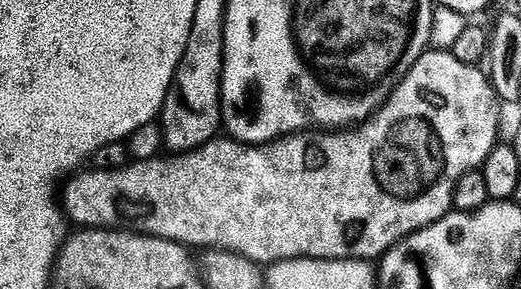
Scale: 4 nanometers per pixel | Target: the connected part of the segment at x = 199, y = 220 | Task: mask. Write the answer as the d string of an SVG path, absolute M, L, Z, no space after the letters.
M427 51L410 68L408 75L404 75L401 83L391 91L390 98L370 118L353 127L346 127L341 131L291 133L288 137L268 141L265 145L248 145L233 139L225 139L226 141L215 139L187 153L159 155L153 161L134 161L123 165L121 169L91 168L90 173L79 172L65 182L64 213L73 224L75 221L78 227L115 228L119 231L133 231L147 237L159 237L165 241L177 241L178 244L193 247L195 250L198 248L202 249L201 251L234 252L240 256L246 256L248 260L254 261L261 267L269 267L277 261L291 261L291 259L301 257L311 257L317 261L373 262L375 259L385 257L405 237L419 233L421 229L426 229L451 212L456 183L468 170L481 169L489 153L493 151L495 145L499 144L498 105L500 106L500 101L495 94L494 86L491 85L489 76L479 66L460 63L460 59L456 59L450 51Z

